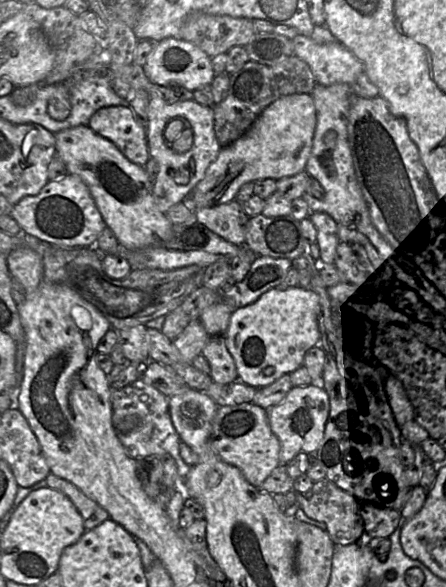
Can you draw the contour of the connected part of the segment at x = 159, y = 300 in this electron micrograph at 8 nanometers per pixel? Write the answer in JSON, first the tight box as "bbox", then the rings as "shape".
{"bbox":[42,247,204,330],"shape":[[[48,247],[42,256],[43,278],[48,277],[77,292],[95,306],[115,330],[143,325],[159,316],[166,316],[203,285],[204,268],[198,265],[173,270],[133,269],[123,279],[112,279],[103,271],[102,255],[105,254],[95,247]]]}

